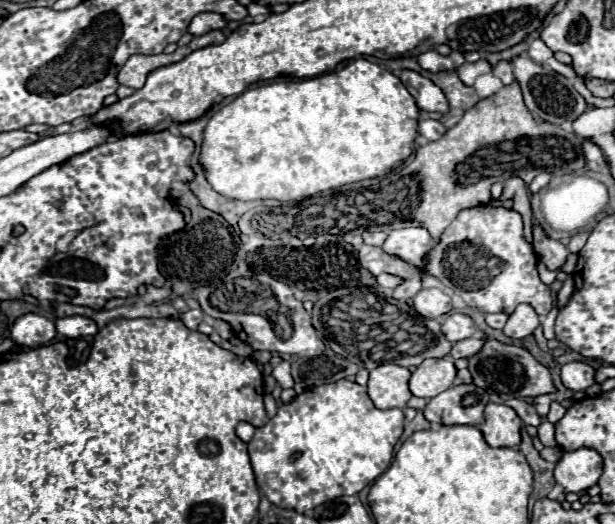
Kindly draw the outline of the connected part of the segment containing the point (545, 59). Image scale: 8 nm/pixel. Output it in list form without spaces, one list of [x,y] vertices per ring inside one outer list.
[[[534,39],[532,41],[532,45],[530,45],[530,49],[528,49],[528,57],[532,59],[532,61],[536,61],[536,63],[546,63],[546,65],[550,65],[556,73],[574,73],[574,69],[572,67],[568,67],[568,65],[564,65],[564,63],[558,63],[556,59],[554,59],[554,53],[544,45],[544,41],[542,39]]]

